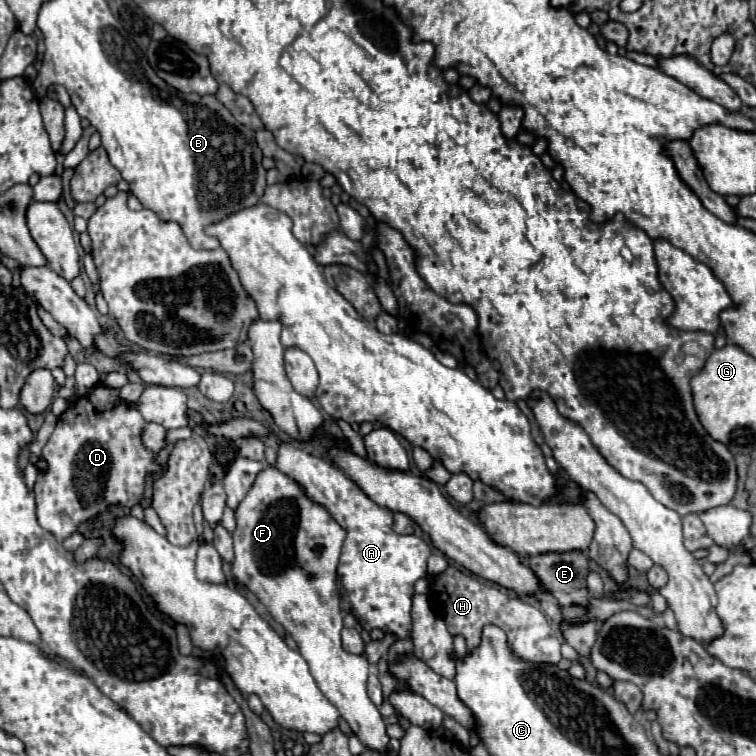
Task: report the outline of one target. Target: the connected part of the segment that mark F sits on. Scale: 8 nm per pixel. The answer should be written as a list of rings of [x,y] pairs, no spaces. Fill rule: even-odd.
[[[265,465],[263,471],[257,475],[251,491],[247,491],[245,499],[235,509],[237,527],[233,531],[235,543],[235,559],[233,559],[233,575],[239,583],[243,583],[257,599],[267,607],[271,617],[285,627],[285,631],[297,641],[299,653],[309,665],[313,679],[317,681],[323,695],[339,709],[341,717],[349,723],[353,733],[359,741],[377,753],[389,751],[389,735],[383,715],[371,703],[367,695],[367,673],[369,665],[363,655],[353,655],[343,649],[341,645],[341,629],[343,629],[343,615],[341,615],[341,599],[337,589],[337,565],[343,547],[343,539],[347,531],[331,519],[329,511],[311,501],[303,487],[291,479],[289,475],[281,473],[275,465]]]

